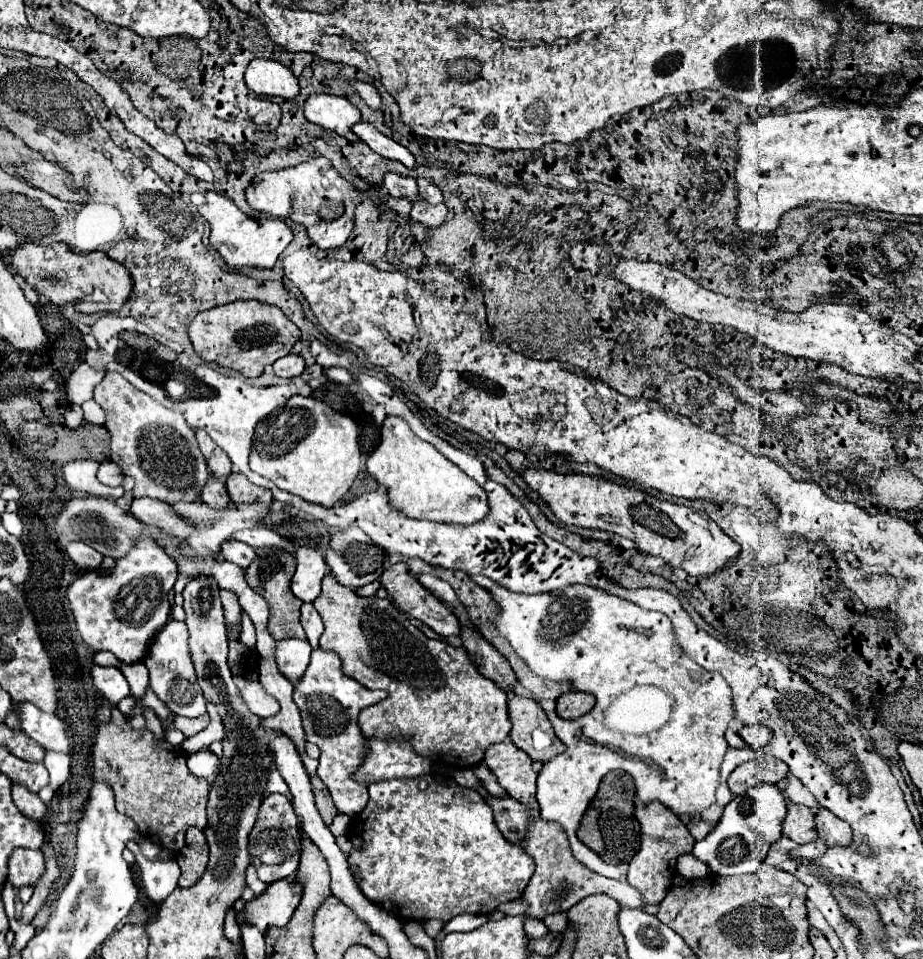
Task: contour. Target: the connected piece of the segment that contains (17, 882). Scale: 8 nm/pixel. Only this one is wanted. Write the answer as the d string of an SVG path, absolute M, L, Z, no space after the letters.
M15 849L9 859L9 881L13 887L35 885L43 873L43 853L39 849Z

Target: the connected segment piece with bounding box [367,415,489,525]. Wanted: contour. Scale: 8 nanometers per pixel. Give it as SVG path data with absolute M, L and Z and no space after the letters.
M397 415L383 421L381 441L367 459L367 471L387 489L391 503L407 517L467 525L483 519L489 511L485 491L431 443L419 439L409 423Z

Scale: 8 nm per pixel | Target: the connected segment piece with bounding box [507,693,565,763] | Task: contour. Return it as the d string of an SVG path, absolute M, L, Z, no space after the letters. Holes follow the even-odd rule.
M511 693L507 707L509 707L509 721L513 725L509 737L531 759L545 763L551 757L565 751L563 741L553 733L551 721L547 719L543 707L535 699ZM537 731L541 731L543 737L549 737L549 739L539 739Z

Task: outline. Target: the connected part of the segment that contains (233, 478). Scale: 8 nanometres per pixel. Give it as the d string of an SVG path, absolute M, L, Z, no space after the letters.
M231 473L229 479L225 481L225 485L227 485L231 501L235 501L235 503L243 503L243 501L271 503L271 491L265 487L257 487L257 485L249 483L249 479L245 479L245 475Z

